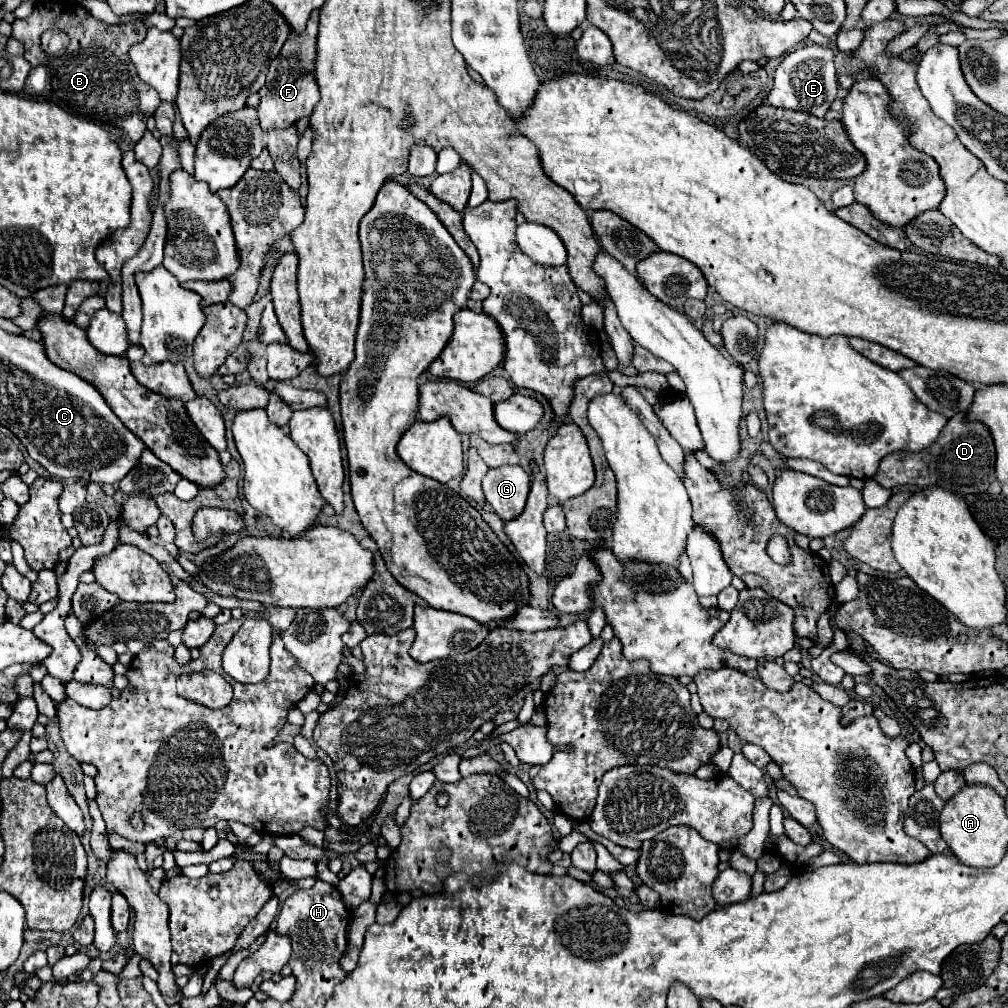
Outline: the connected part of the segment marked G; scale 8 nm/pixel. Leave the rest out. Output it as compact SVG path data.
M521 466L493 468L483 478L483 492L487 504L501 520L515 520L527 502L531 480Z

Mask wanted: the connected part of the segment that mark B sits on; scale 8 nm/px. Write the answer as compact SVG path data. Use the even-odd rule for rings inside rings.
M37 2L31 16L13 22L13 38L25 44L25 60L31 66L45 66L51 72L51 86L57 96L57 106L73 116L91 120L95 124L113 124L123 128L133 142L147 130L147 118L157 110L159 94L139 80L135 64L127 54L129 46L145 38L147 26L131 22L123 26L109 26L93 18L83 6L71 2ZM49 28L59 28L69 34L71 44L65 56L45 56L41 48L41 34Z

